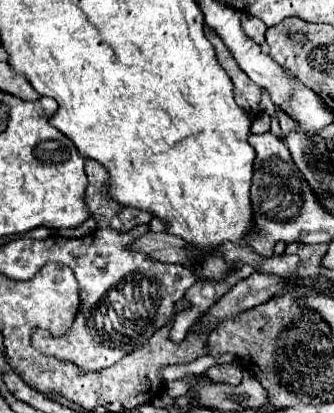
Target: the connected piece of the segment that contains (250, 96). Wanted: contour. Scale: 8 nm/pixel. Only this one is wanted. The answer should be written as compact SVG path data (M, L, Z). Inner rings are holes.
M207 26L205 34L209 38L209 42L215 46L219 64L225 68L225 72L231 76L233 86L235 86L235 102L251 116L259 114L259 86L245 76L245 72L239 68L239 64L235 62L231 50L225 46L225 42Z

